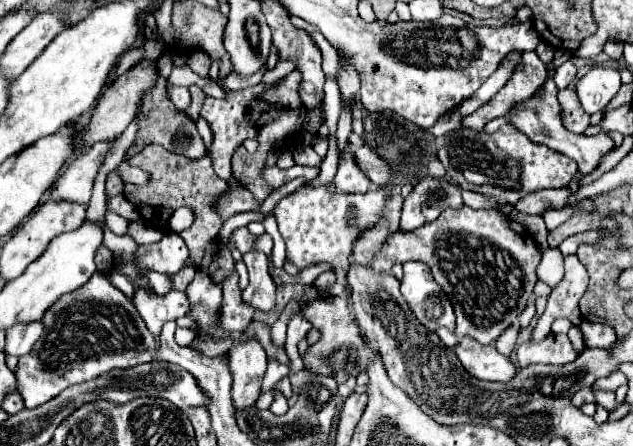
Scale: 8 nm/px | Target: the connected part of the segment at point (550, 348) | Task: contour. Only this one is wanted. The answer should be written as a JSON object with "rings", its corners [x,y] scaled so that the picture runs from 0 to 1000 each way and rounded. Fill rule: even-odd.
{"rings":[[[867,751],[858,765],[833,765],[817,778],[817,809],[820,823],[833,823],[842,814],[864,814],[864,818],[889,818],[905,809],[908,783],[902,778],[896,751]]]}

